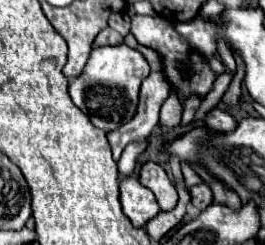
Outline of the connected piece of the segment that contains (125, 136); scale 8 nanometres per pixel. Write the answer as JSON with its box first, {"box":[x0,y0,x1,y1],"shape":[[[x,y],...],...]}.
{"box":[107,73,169,161],"shape":[[[151,73],[139,91],[139,105],[133,119],[129,119],[119,129],[107,133],[107,141],[113,151],[113,159],[117,161],[121,151],[135,141],[145,141],[153,127],[159,123],[159,109],[169,95],[169,83],[163,73]]]}

